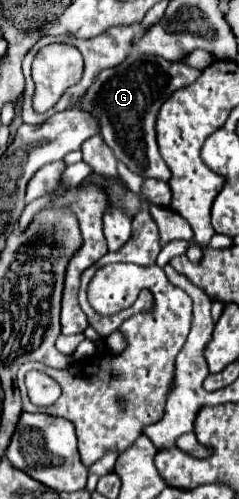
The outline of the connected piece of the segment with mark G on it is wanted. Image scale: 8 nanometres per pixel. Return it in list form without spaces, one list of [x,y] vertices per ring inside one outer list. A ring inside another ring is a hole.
[[[130,55],[120,65],[104,69],[84,93],[84,97],[76,101],[74,107],[92,113],[98,119],[104,143],[114,151],[116,159],[122,161],[130,171],[136,171],[140,177],[168,181],[170,169],[162,161],[156,143],[156,117],[162,103],[178,89],[192,85],[196,77],[200,77],[200,73],[202,71],[194,67],[164,61],[162,57]]]

